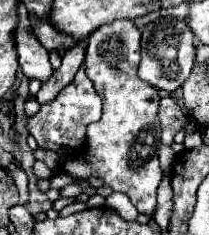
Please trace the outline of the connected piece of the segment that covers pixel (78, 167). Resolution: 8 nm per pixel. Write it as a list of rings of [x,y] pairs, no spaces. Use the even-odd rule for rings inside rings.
[[[129,19],[113,21],[89,35],[85,71],[103,99],[103,115],[97,123],[87,127],[83,151],[75,157],[63,157],[59,153],[59,159],[63,163],[63,171],[73,179],[103,179],[103,183],[113,191],[125,193],[139,213],[153,215],[157,205],[157,187],[163,177],[157,157],[161,147],[161,127],[157,119],[161,97],[155,87],[139,81],[137,77],[141,51],[139,41],[141,33]]]

